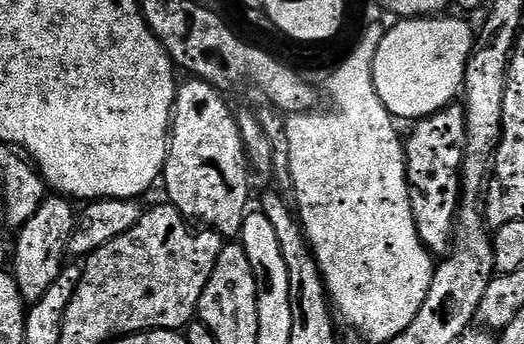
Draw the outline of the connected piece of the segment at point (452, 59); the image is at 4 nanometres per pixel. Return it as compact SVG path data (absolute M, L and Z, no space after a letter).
M405 17L394 27L386 30L383 41L375 53L373 62L373 84L394 120L427 119L429 116L442 111L450 106L453 99L462 94L465 86L465 66L469 60L469 54L475 46L474 28L469 28L461 19L441 19L445 17Z

